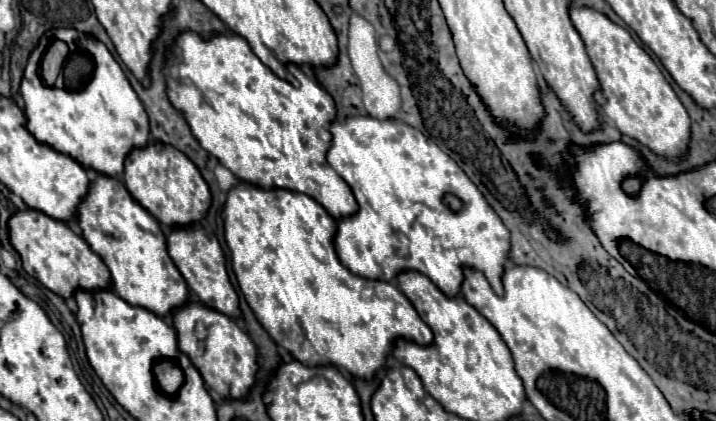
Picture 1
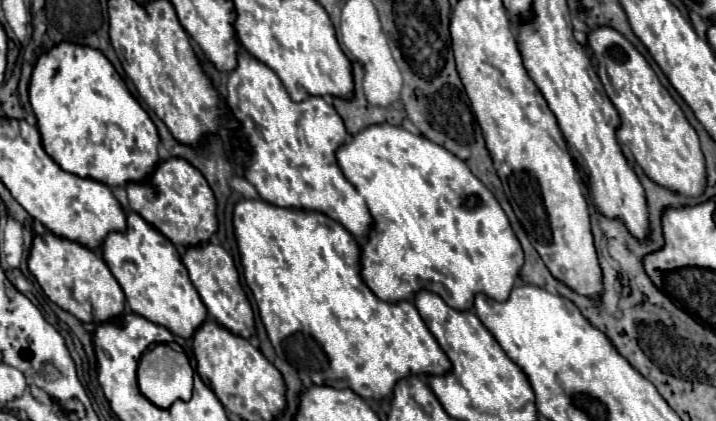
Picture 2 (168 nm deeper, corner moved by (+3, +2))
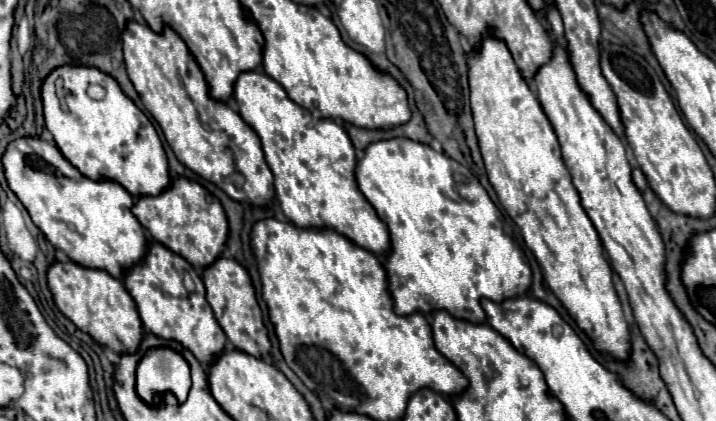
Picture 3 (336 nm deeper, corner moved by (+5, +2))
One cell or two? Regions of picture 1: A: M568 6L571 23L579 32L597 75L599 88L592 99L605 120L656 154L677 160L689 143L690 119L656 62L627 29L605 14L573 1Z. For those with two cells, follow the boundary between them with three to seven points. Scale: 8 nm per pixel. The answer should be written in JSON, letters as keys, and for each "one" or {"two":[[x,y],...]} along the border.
{"A":"one"}

